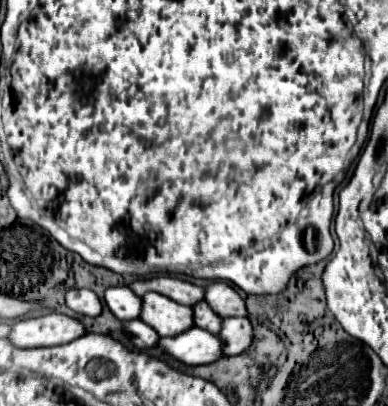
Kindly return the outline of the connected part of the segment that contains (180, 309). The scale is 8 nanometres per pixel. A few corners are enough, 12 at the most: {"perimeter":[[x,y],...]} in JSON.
{"perimeter":[[162,294],[142,296],[142,322],[160,336],[192,328],[192,308]]}

